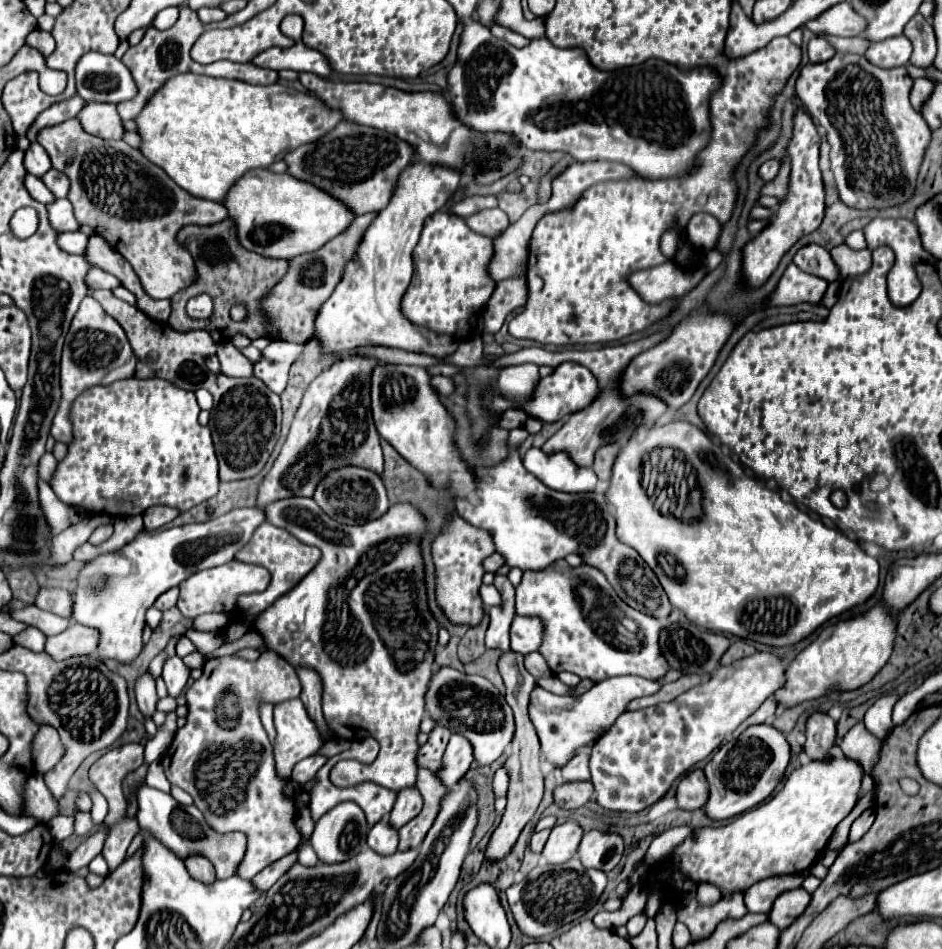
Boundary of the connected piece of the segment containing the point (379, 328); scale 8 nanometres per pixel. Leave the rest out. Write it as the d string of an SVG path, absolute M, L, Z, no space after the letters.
M415 161L403 171L403 179L399 179L399 187L395 187L395 197L391 197L391 203L379 211L369 225L355 259L345 267L341 283L331 299L319 309L315 337L321 339L329 351L345 353L357 345L389 345L405 351L447 357L457 349L457 341L449 335L435 335L433 331L415 327L399 311L399 299L413 275L411 253L419 241L423 223L429 215L445 207L457 187L459 173L447 167L431 167L429 163Z

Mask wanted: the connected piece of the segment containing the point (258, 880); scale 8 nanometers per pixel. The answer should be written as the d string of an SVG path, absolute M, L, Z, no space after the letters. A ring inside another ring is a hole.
M299 849L291 851L289 855L285 855L283 859L277 859L275 863L271 863L269 867L265 867L259 875L255 875L251 881L255 883L255 887L261 887L261 891L267 891L271 889L299 859Z

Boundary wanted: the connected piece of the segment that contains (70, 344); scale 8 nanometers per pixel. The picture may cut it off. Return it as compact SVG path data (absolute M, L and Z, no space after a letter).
M87 295L79 307L79 311L73 317L71 329L67 333L65 339L65 347L63 347L63 359L61 359L61 391L63 391L63 399L61 399L61 407L53 419L53 427L51 427L51 435L65 443L71 445L71 437L73 437L73 423L69 419L69 411L73 401L87 389L91 389L93 385L111 385L113 381L119 379L129 379L133 377L135 371L135 355L133 349L125 337L125 331L121 329L121 325L109 317L103 307L91 297Z

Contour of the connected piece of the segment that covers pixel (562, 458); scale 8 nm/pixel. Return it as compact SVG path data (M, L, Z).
M531 447L525 453L523 465L529 473L541 479L549 489L579 493L593 491L597 485L597 475L591 467L579 467L571 461L567 451L557 451L547 455L539 447Z

